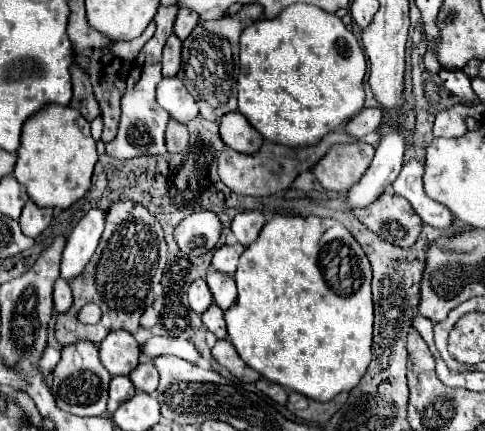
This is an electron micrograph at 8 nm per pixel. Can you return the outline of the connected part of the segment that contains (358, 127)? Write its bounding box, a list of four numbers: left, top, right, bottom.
[347,108,383,138]

